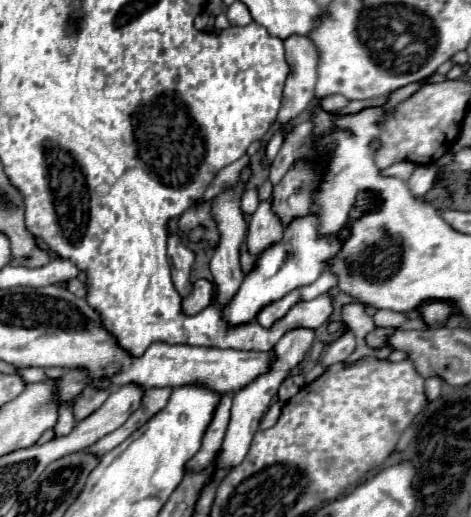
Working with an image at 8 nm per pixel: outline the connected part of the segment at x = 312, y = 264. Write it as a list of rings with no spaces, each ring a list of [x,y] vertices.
[[[360,191],[358,197],[356,197],[356,203],[352,205],[352,209],[348,213],[346,225],[338,233],[334,233],[334,235],[322,235],[320,233],[320,217],[314,215],[314,213],[292,219],[286,225],[282,239],[278,243],[272,243],[260,255],[256,255],[254,267],[244,275],[244,281],[242,281],[240,289],[228,301],[228,305],[222,307],[224,321],[230,327],[252,323],[252,321],[256,321],[256,315],[266,305],[282,299],[284,295],[288,295],[290,291],[294,291],[294,289],[298,289],[302,285],[314,283],[328,269],[328,261],[338,255],[338,251],[342,249],[344,241],[350,237],[352,221],[360,219],[362,215],[366,215],[370,211],[376,211],[380,205],[382,205],[382,201],[376,195],[372,195],[370,191]]]

